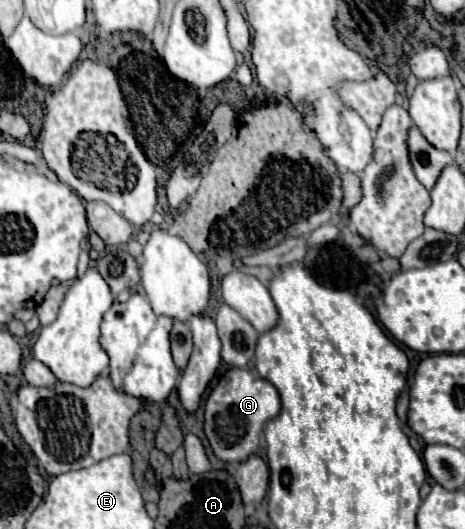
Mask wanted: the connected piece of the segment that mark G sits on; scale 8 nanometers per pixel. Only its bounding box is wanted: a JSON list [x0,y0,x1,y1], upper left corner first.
[205,368,281,462]

